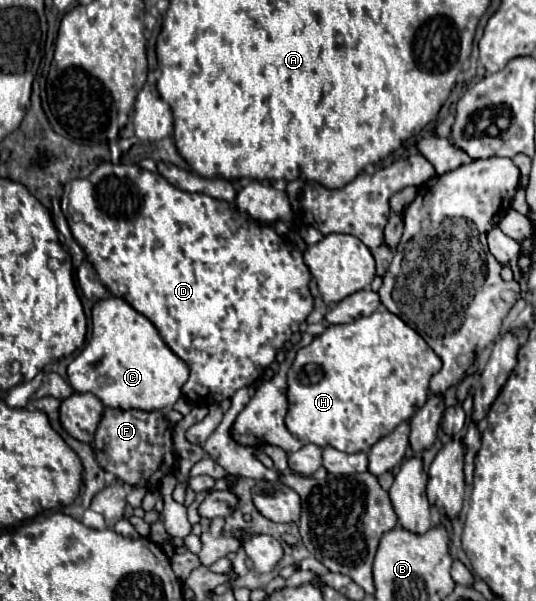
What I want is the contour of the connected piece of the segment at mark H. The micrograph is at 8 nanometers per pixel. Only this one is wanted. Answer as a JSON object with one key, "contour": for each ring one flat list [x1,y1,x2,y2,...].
{"contour":[[385,308,349,324,329,324,309,346,297,350,287,372,289,410,285,426,303,444,317,444,321,448,333,446,349,454,369,452,377,440,393,432,401,422,407,422,425,404,429,396,429,380,439,370,441,360,427,342]]}

